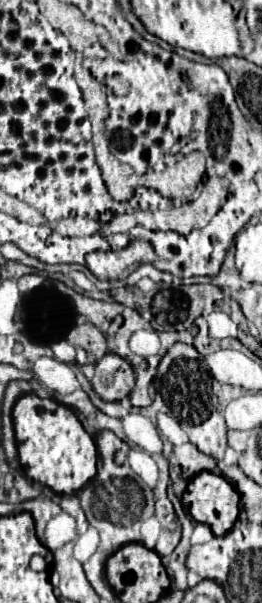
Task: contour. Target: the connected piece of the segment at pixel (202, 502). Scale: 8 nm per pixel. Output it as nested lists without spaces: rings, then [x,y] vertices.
[[[200,472],[188,482],[182,504],[196,522],[206,524],[216,536],[224,536],[238,518],[238,492],[212,472]]]

